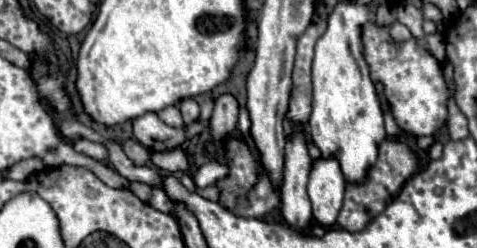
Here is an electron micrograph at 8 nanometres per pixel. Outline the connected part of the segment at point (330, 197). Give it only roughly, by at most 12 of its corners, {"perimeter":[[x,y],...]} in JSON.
{"perimeter":[[334,158],[314,162],[308,182],[314,222],[334,226],[344,176]]}

